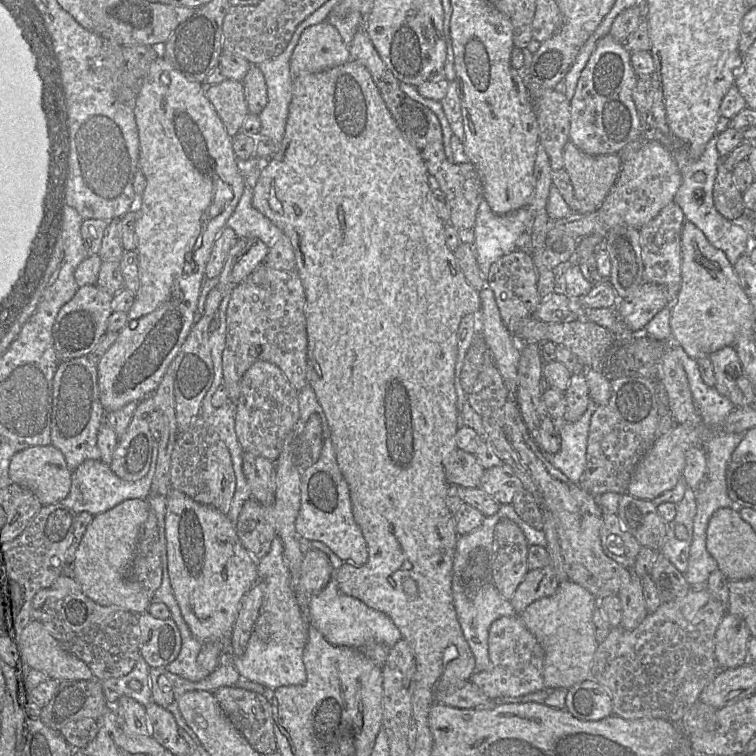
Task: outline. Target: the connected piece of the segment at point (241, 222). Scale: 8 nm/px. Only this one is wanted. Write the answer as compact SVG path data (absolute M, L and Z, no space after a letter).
M245 184L243 194L226 226L234 230L240 239L260 239L270 247L283 234L266 216L252 205L252 190Z

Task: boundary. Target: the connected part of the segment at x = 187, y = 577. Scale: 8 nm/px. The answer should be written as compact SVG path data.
M170 489L167 495L165 529L168 572L175 599L191 633L202 644L219 639L231 639L243 596L258 580L257 563L242 545L236 526L228 515L218 509L200 504L183 492Z

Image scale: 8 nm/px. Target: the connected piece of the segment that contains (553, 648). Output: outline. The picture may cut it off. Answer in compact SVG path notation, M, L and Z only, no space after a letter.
M567 579L559 583L552 596L534 601L519 614L544 652L545 688L568 690L590 678L591 664L599 645L593 625L593 613L599 599L584 587Z

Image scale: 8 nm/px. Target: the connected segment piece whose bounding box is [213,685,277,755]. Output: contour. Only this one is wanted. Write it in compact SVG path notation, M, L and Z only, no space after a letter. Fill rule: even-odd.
M225 686L213 692L234 727L261 755L277 750L269 700L256 692Z

